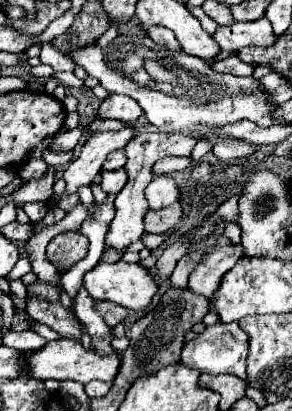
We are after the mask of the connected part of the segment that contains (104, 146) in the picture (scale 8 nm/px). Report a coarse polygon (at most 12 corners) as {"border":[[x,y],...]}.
{"border":[[131,126],[93,134],[63,178],[67,194],[89,186],[107,158],[133,138]]}

